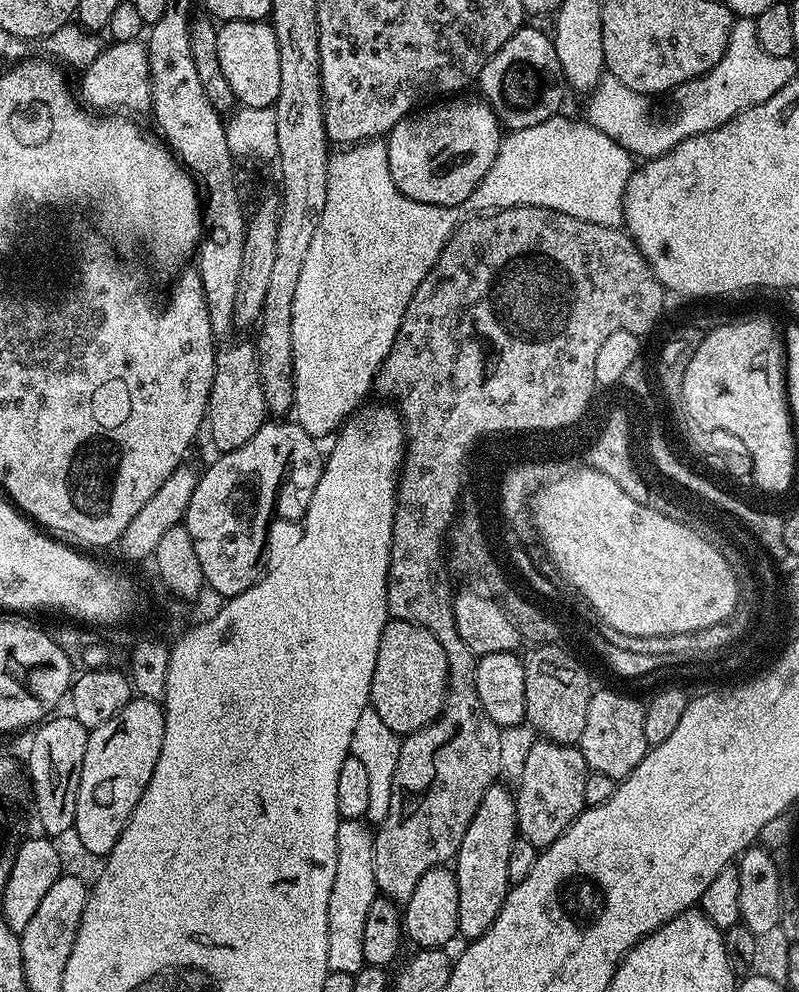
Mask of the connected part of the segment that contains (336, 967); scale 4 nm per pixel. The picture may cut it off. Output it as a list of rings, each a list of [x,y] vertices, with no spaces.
[[[363,819],[341,820],[338,826],[338,870],[334,870],[334,886],[330,890],[326,930],[326,962],[329,972],[355,976],[363,970],[362,930],[366,927],[366,913],[377,898],[373,829]]]

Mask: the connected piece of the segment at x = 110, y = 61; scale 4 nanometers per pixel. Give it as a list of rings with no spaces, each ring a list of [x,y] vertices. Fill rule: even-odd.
[[[118,40],[109,43],[98,54],[93,64],[89,68],[83,69],[81,76],[84,77],[80,80],[78,96],[89,109],[103,110],[108,114],[136,114],[132,112],[147,113],[152,107],[152,79],[150,76],[150,66],[148,65],[148,49],[140,40],[131,40],[130,42]]]

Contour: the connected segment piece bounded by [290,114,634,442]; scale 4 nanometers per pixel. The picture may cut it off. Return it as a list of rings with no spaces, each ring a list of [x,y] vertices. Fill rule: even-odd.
[[[565,114],[552,116],[546,122],[538,122],[538,126],[526,126],[526,130],[517,132],[509,131],[500,141],[500,149],[486,174],[476,184],[476,189],[466,198],[459,206],[447,208],[437,204],[427,204],[418,202],[402,190],[394,182],[390,174],[390,162],[388,161],[388,145],[383,139],[366,140],[363,144],[353,144],[345,147],[343,150],[331,157],[328,161],[328,181],[326,182],[326,207],[322,210],[322,218],[314,233],[314,238],[310,241],[310,250],[306,253],[306,262],[302,266],[302,275],[298,278],[298,286],[294,290],[294,302],[292,303],[292,321],[290,330],[292,331],[292,384],[296,387],[294,390],[295,402],[292,403],[291,415],[306,434],[310,434],[312,439],[320,442],[323,436],[331,437],[339,429],[340,425],[352,415],[354,409],[361,403],[360,400],[367,392],[373,391],[376,383],[376,375],[382,366],[382,362],[394,346],[394,338],[398,334],[398,326],[402,326],[402,318],[406,314],[406,306],[410,306],[410,298],[414,298],[414,290],[422,286],[422,278],[430,274],[434,262],[442,254],[444,247],[448,245],[448,240],[455,234],[457,228],[465,220],[479,216],[481,214],[491,214],[499,212],[502,208],[517,208],[518,206],[538,206],[539,208],[549,208],[558,210],[562,214],[570,214],[579,220],[594,222],[602,226],[615,228],[623,225],[624,222],[624,191],[628,185],[634,171],[633,157],[614,138],[602,134],[593,124],[588,123],[587,119],[580,118],[580,121],[571,120]]]

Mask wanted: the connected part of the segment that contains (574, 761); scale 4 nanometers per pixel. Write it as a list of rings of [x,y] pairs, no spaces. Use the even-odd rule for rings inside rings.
[[[536,738],[515,785],[517,788],[514,788],[519,835],[529,840],[538,850],[549,848],[584,811],[589,771],[586,758],[582,758],[579,747]]]

